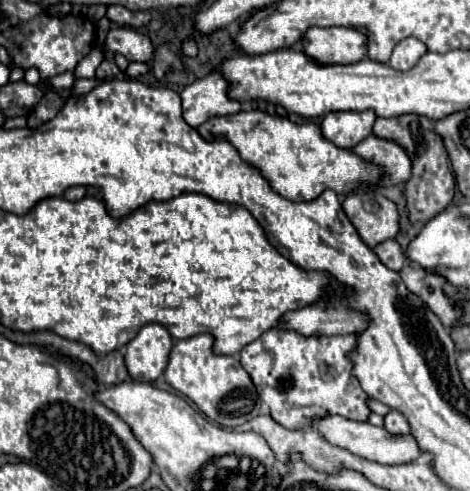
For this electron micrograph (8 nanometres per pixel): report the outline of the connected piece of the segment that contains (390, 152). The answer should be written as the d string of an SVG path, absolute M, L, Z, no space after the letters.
M369 135L365 141L353 147L353 153L367 161L379 163L385 169L385 177L381 179L383 185L393 185L411 179L411 157L395 141Z

